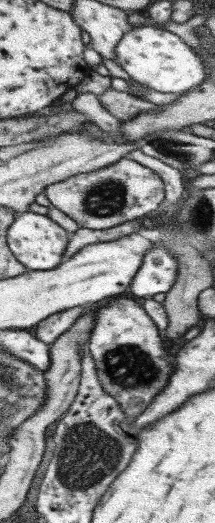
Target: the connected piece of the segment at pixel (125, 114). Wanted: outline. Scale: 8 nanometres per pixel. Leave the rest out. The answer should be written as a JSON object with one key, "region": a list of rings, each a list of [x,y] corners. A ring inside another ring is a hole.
{"region":[[[110,87],[104,93],[99,95],[100,103],[110,112],[116,119],[121,122],[124,120],[136,118],[140,112],[152,112],[152,110],[160,110],[160,106],[154,103],[137,98],[124,91],[117,91]]]}

